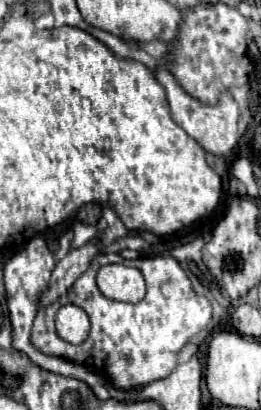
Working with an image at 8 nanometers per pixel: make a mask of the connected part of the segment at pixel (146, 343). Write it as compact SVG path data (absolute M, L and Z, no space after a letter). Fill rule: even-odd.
M100 253L90 263L88 271L74 283L72 295L62 295L58 301L40 307L32 327L30 343L44 355L64 357L80 365L88 367L94 365L98 369L104 369L116 387L130 389L168 377L176 367L178 351L188 343L190 337L200 333L210 323L210 319L212 319L210 301L192 291L190 279L186 277L184 269L178 265L176 259L140 257L134 261L126 261L118 253ZM110 263L138 267L146 279L146 299L142 299L138 305L106 299L96 285L96 273L100 267ZM68 303L82 307L92 323L88 339L80 345L72 345L60 339L60 335L56 333L54 325L56 313L62 305Z

